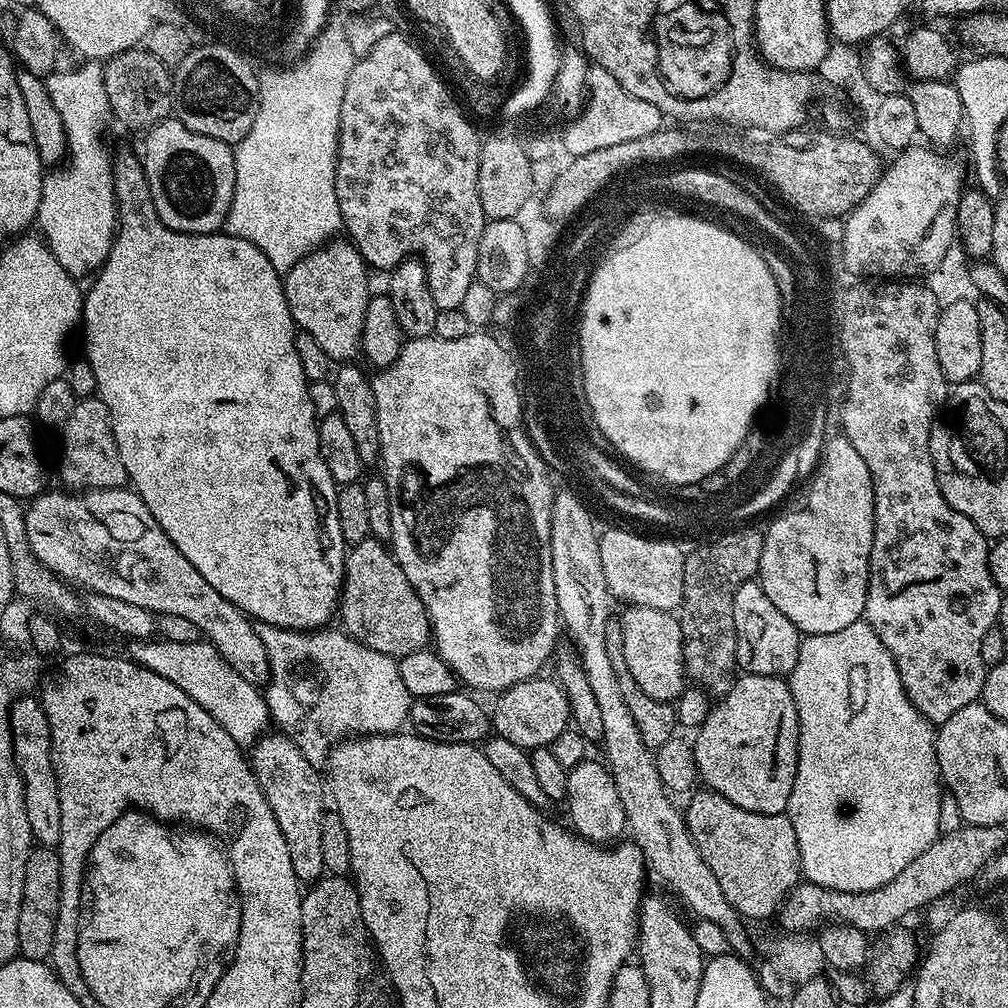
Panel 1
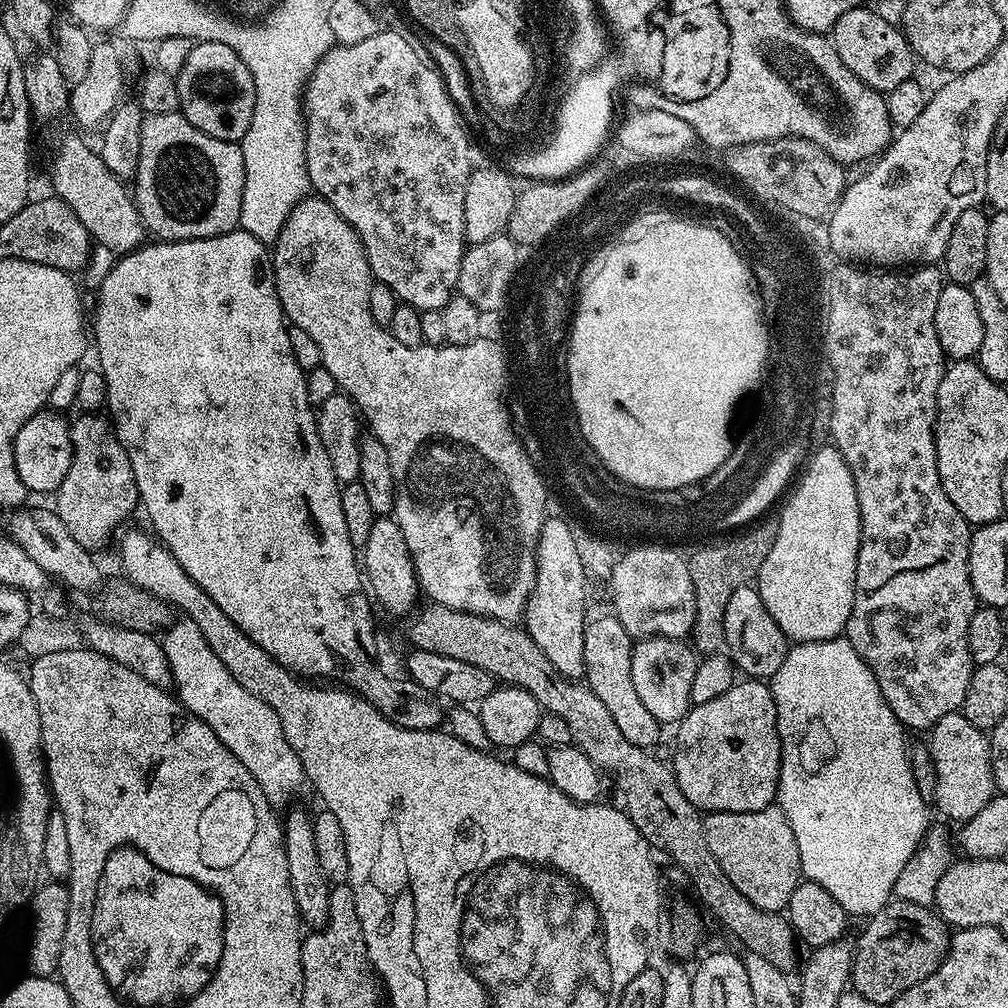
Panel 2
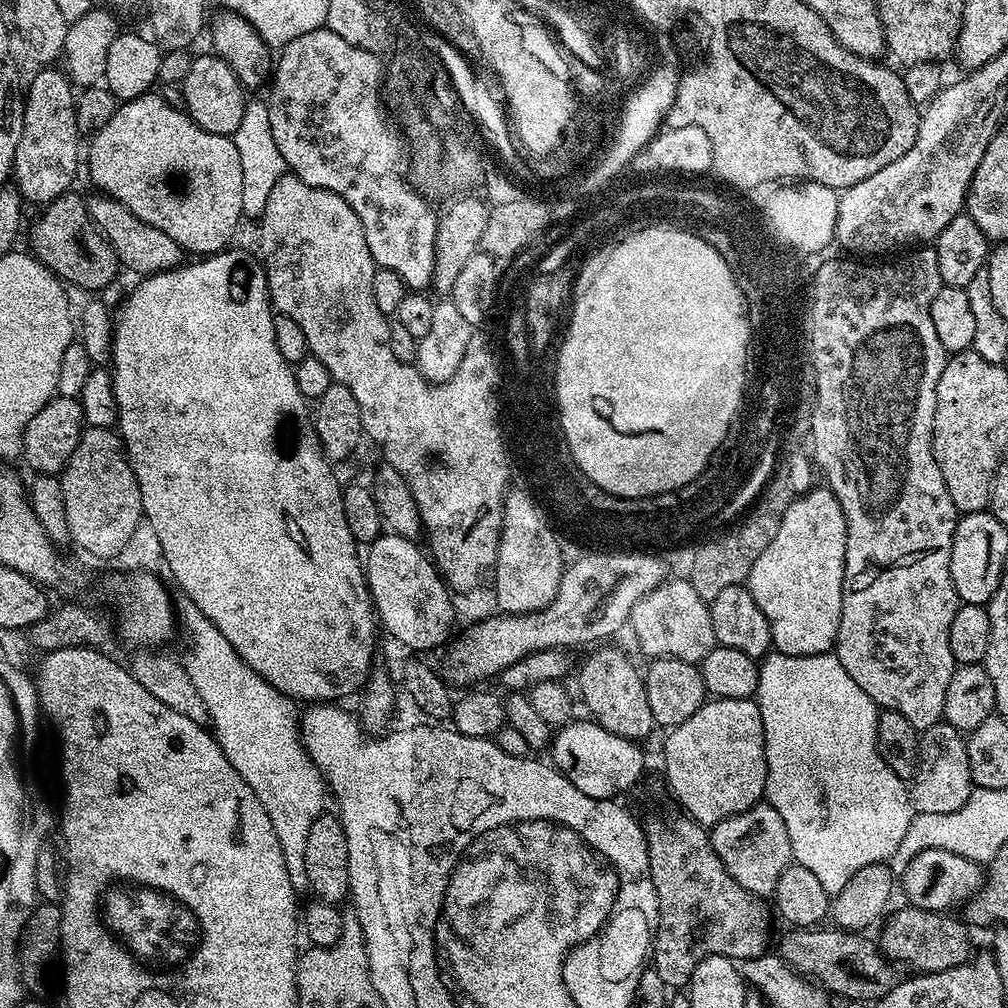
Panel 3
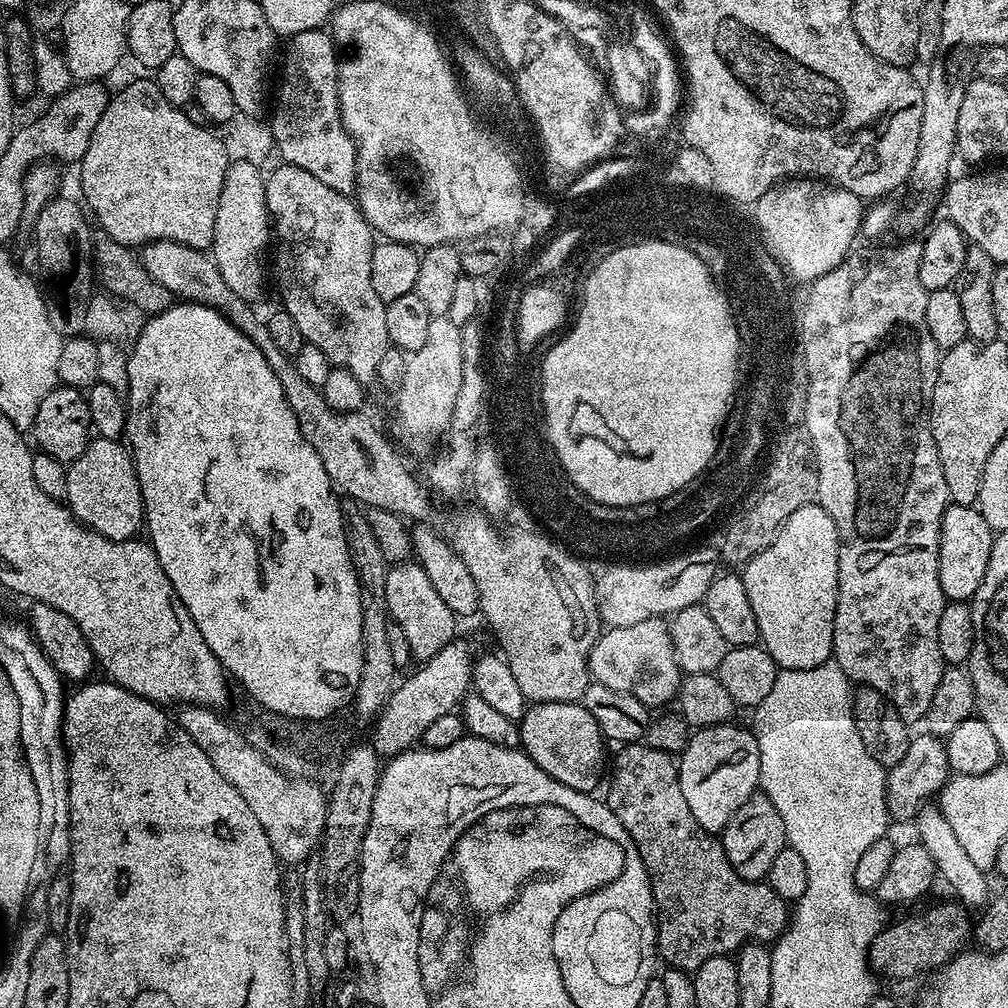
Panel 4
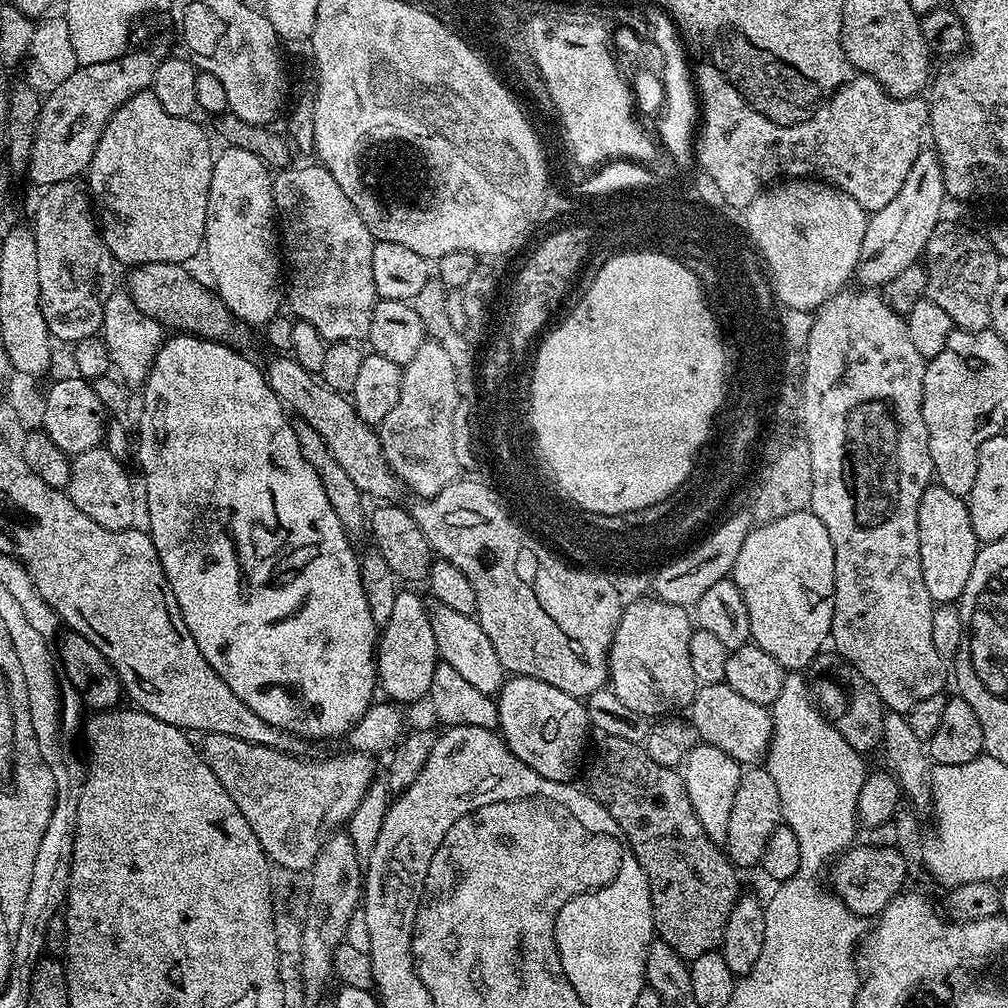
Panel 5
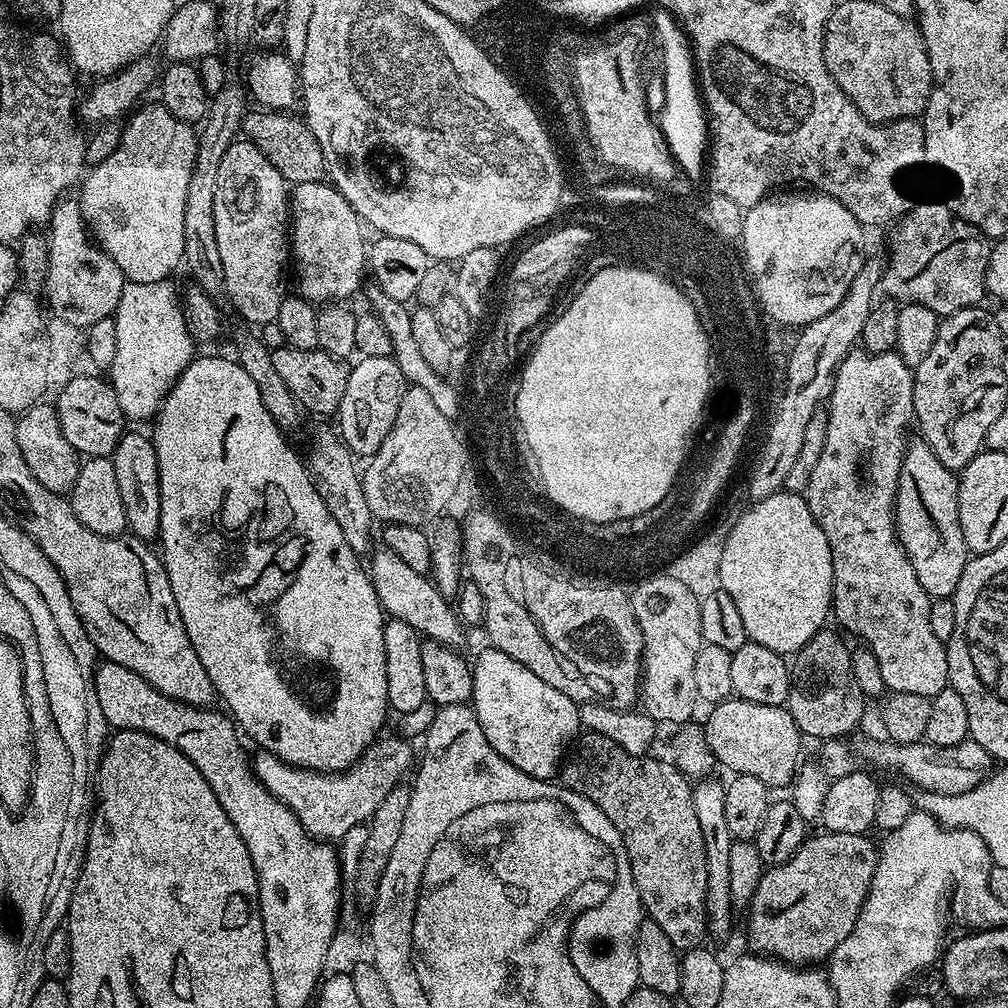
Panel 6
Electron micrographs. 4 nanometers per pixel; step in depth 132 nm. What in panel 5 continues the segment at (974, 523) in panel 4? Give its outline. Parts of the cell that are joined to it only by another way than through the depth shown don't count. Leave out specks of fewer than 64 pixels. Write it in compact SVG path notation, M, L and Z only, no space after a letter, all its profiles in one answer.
M939 486L925 490L922 502L918 502L918 546L922 578L926 582L926 590L930 590L930 598L936 604L959 601L962 590L966 590L978 547L965 497L950 494L950 490Z

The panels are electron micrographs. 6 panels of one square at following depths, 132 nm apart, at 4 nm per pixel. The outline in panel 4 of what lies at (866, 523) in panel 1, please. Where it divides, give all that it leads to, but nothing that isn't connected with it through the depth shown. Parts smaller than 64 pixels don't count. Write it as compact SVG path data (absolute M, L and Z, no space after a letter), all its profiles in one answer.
M813 502L794 510L776 532L774 542L743 565L742 575L754 618L758 618L759 643L774 658L777 669L810 670L833 659L832 639L838 598L838 530L834 518L826 514L819 503Z

